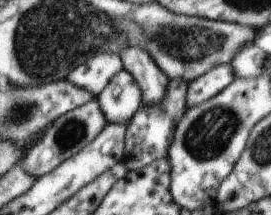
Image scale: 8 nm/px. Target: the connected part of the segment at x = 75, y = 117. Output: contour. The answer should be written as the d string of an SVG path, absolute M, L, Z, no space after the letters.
M96 100L87 102L85 105L71 110L64 117L57 118L51 128L48 128L26 152L27 156L21 160L25 172L39 178L58 168L65 160L78 154L101 134L105 128L106 120Z

